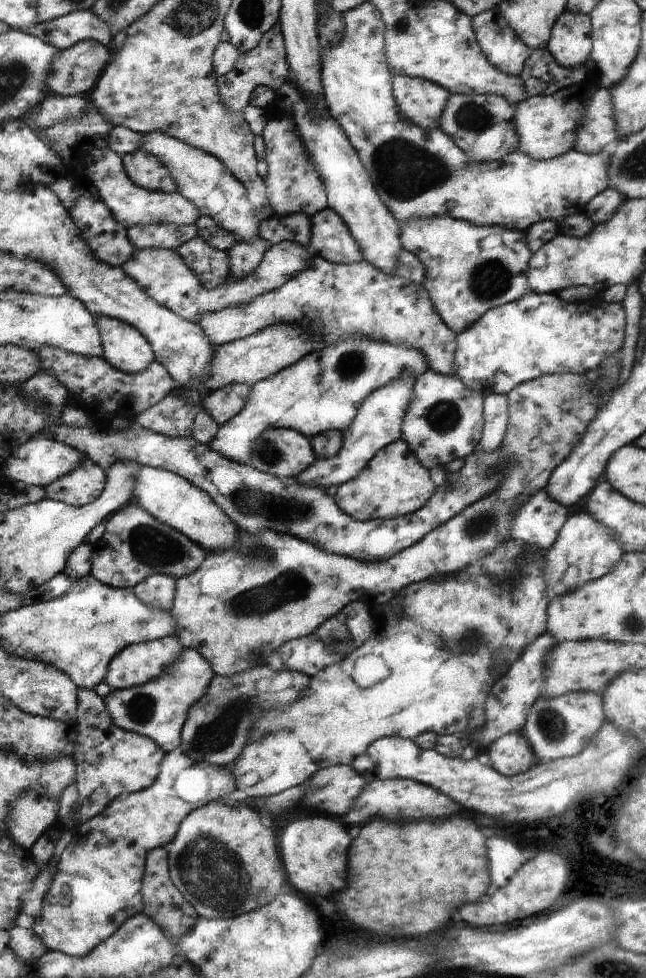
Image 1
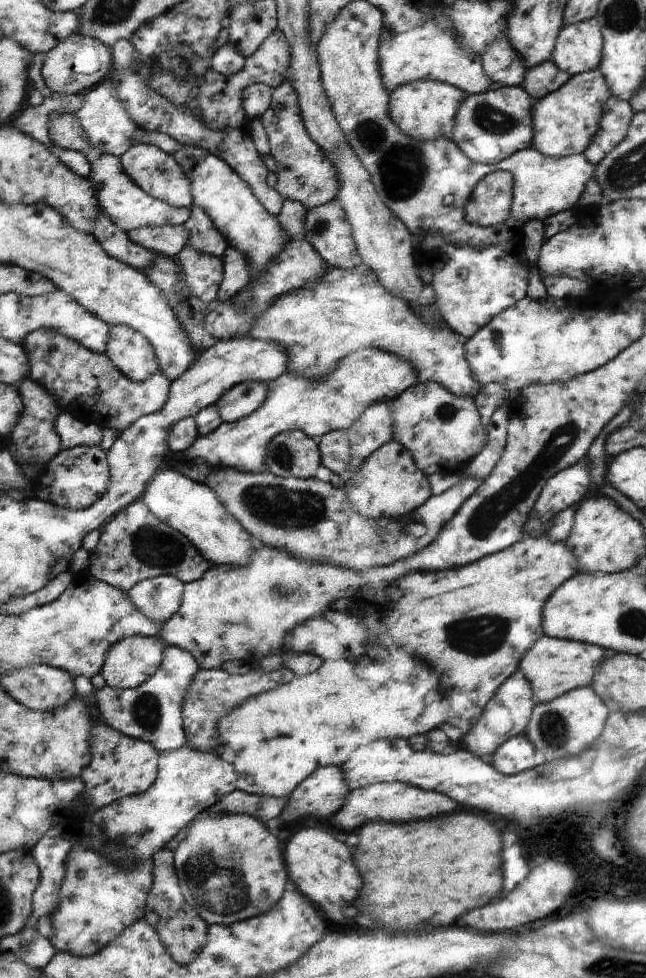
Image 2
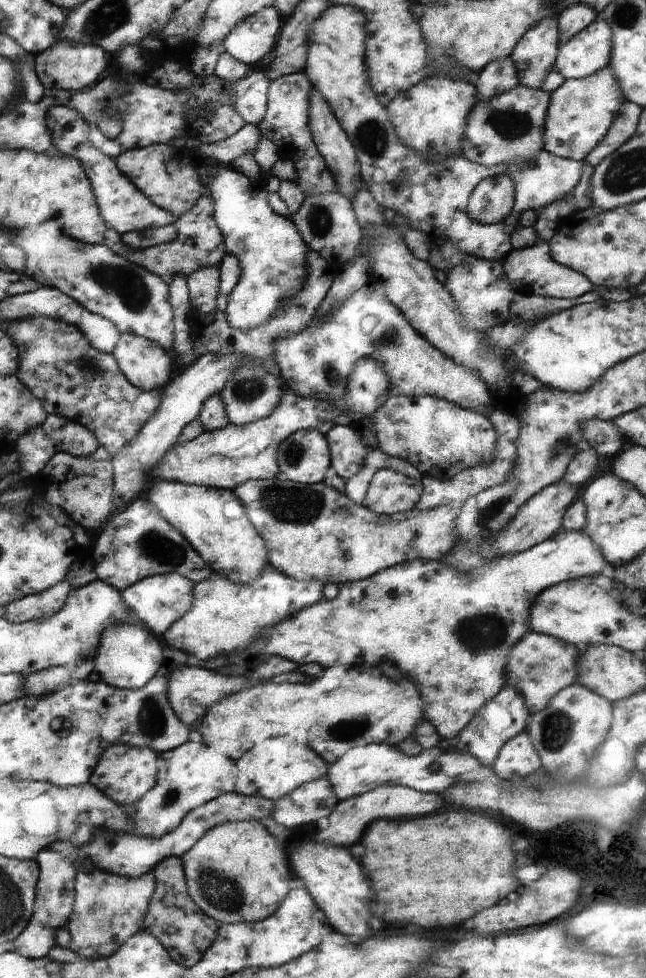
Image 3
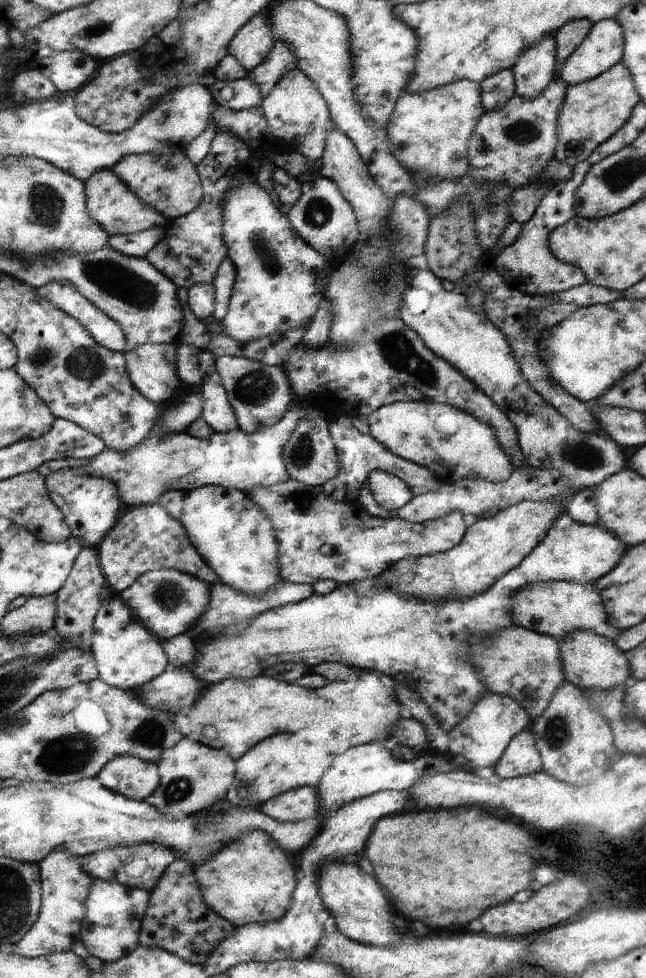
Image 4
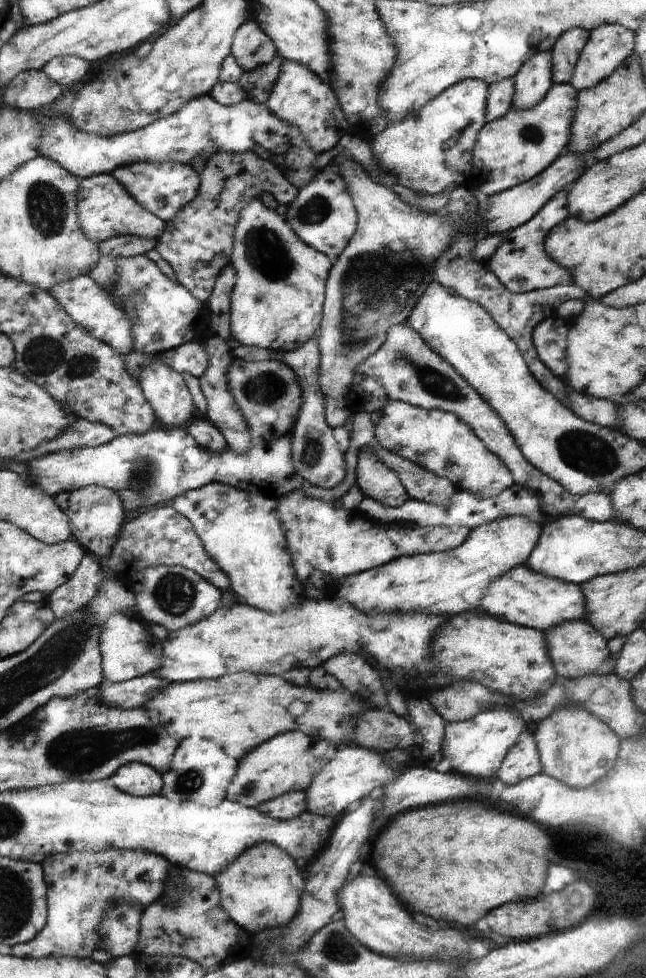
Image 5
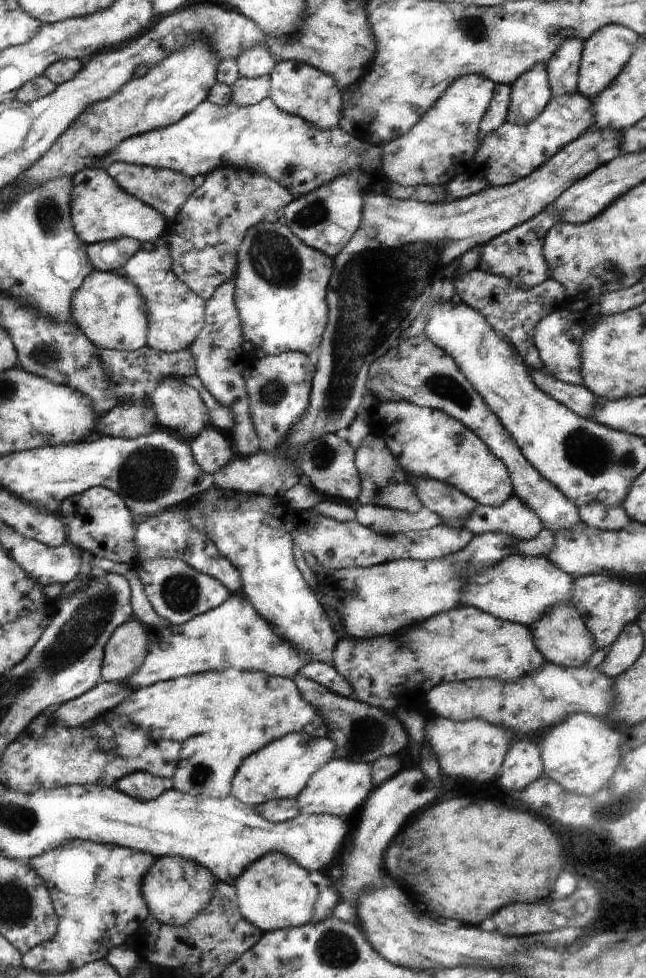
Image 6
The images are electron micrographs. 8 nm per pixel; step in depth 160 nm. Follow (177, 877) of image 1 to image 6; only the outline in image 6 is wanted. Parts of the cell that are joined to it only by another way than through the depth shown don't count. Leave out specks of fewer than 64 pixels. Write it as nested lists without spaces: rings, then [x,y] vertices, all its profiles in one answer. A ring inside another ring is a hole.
[[[270,853],[254,863],[234,882],[242,914],[263,932],[277,931],[308,924],[313,920],[318,890],[308,872],[293,858],[282,853]]]

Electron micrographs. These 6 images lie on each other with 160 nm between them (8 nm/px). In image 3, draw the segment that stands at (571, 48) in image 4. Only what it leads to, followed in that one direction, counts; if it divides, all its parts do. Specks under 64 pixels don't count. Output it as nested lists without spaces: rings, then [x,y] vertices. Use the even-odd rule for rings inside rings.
[[[584,3],[580,5],[572,4],[562,10],[558,17],[560,22],[560,44],[564,44],[596,21],[598,12]]]

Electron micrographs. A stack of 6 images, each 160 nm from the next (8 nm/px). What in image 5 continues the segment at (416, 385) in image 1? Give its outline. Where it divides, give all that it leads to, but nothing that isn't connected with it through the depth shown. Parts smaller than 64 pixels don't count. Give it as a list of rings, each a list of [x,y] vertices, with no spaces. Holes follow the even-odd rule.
[[[390,401],[384,408],[371,413],[371,421],[375,442],[381,447],[441,475],[459,491],[490,498],[514,485],[510,469],[455,414]]]

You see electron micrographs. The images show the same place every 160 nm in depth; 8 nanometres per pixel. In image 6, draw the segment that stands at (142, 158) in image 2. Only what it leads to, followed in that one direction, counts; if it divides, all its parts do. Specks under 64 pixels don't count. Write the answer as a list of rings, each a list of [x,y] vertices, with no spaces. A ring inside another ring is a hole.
[[[125,162],[110,163],[105,169],[127,192],[138,197],[142,202],[154,207],[154,210],[165,215],[169,223],[176,220],[185,202],[196,192],[196,188],[189,175],[182,174],[175,170],[155,169],[154,167]]]

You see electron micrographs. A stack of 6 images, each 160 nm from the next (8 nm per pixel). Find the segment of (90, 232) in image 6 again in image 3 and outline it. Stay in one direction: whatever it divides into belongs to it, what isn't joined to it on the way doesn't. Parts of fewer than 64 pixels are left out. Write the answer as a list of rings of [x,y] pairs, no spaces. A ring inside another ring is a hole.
[[[65,104],[53,106],[50,123],[54,130],[56,146],[62,151],[62,155],[78,159],[88,173],[96,192],[97,205],[108,228],[121,235],[132,231],[162,228],[177,220],[172,213],[159,207],[143,191],[138,190],[136,184],[117,167],[115,159],[108,158],[108,155],[93,145],[89,139],[89,123],[76,109]]]

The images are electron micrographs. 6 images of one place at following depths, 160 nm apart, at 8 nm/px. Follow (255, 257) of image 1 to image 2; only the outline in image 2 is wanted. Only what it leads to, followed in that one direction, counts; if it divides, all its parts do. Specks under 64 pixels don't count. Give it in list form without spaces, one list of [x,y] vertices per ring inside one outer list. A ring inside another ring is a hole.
[[[234,247],[226,248],[223,256],[224,280],[220,284],[220,292],[216,300],[226,302],[242,290],[251,280],[249,260]]]

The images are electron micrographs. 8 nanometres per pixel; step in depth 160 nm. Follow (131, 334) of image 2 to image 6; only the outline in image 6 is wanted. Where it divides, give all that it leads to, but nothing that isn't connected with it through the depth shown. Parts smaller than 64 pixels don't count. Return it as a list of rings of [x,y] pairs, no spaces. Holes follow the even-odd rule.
[[[166,377],[147,400],[155,408],[161,428],[180,432],[189,439],[214,426],[209,408],[204,400],[200,400],[198,393],[194,387],[186,386],[184,380]]]

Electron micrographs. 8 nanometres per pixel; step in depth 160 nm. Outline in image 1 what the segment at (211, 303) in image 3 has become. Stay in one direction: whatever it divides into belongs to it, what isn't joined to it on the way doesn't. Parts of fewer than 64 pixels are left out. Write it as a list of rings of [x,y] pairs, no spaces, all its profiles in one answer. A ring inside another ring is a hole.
[[[200,236],[177,249],[181,257],[202,281],[224,281],[229,276],[229,255],[209,246]]]

